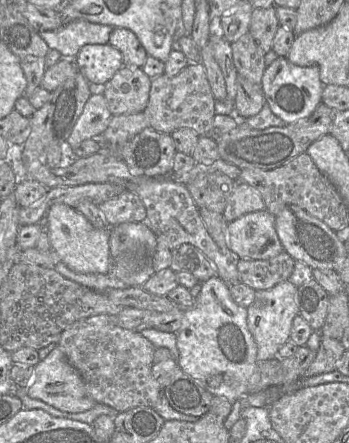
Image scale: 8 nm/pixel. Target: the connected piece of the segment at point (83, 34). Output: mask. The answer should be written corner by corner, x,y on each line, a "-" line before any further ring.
75,19
56,30
38,31
50,49
60,52
62,58
73,59
87,44
109,44
114,27

